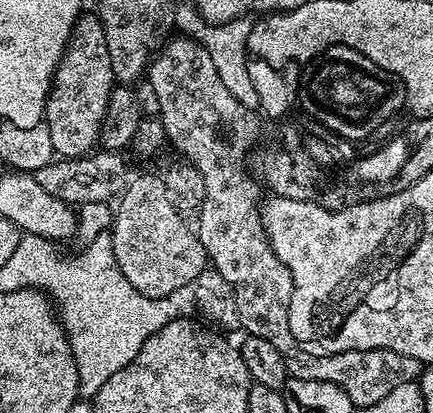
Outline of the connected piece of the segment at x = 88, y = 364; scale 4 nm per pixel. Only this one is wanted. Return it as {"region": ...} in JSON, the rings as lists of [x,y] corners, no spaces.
{"region":[[[101,233],[87,240],[85,247],[72,256],[59,255],[55,242],[37,235],[31,236],[30,242],[32,255],[24,259],[23,286],[34,287],[52,300],[78,369],[80,395],[94,397],[118,369],[124,369],[134,359],[155,331],[174,318],[171,302],[146,297],[126,281],[116,264],[111,234]]]}

